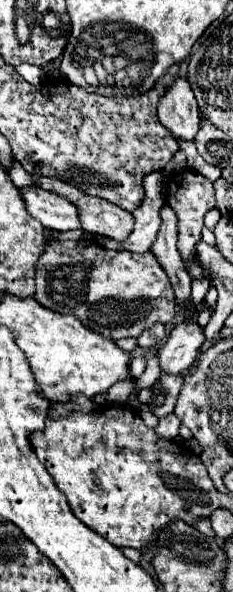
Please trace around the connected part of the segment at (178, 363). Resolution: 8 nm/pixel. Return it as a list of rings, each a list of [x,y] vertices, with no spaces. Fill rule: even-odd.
[[[194,321],[178,323],[172,329],[166,343],[156,353],[162,373],[168,373],[168,375],[184,373],[192,365],[202,343],[204,343],[204,335],[198,323]]]

